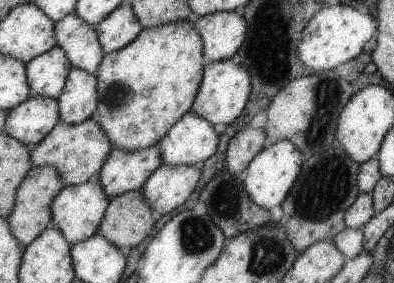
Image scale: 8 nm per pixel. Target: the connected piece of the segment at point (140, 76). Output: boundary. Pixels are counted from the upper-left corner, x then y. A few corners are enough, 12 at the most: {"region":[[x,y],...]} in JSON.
{"region":[[193,19],[104,55],[95,118],[118,149],[159,144],[207,63]]}

